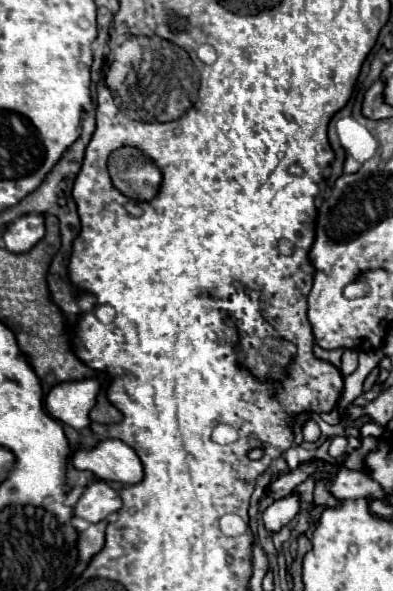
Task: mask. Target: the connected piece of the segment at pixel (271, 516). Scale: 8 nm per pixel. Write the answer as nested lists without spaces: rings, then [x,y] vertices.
[[[291,492],[283,500],[275,500],[265,512],[263,512],[263,522],[269,532],[277,532],[279,528],[287,526],[299,512],[301,498],[297,492]]]

